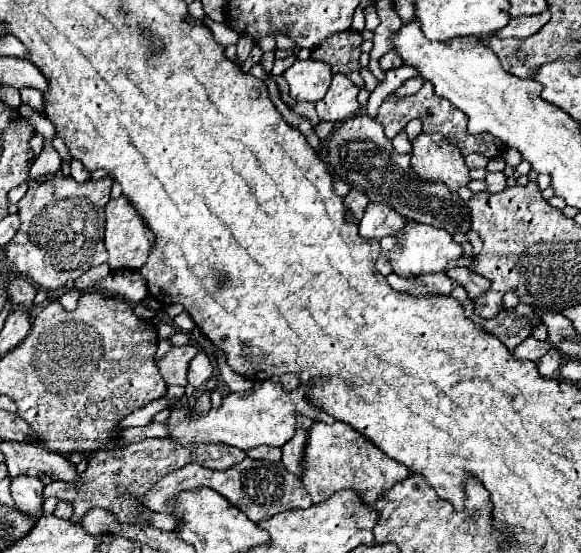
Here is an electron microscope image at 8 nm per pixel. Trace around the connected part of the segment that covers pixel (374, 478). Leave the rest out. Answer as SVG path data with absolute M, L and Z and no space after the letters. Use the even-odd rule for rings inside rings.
M318 421L310 427L306 447L304 447L302 467L304 467L302 485L314 503L328 499L328 495L334 495L340 489L352 489L360 495L360 499L366 505L370 505L390 485L412 475L412 471L408 467L404 467L396 459L388 457L382 449L378 449L362 433L358 433L354 427L350 427L348 423L342 423L342 421L334 421L332 425Z

